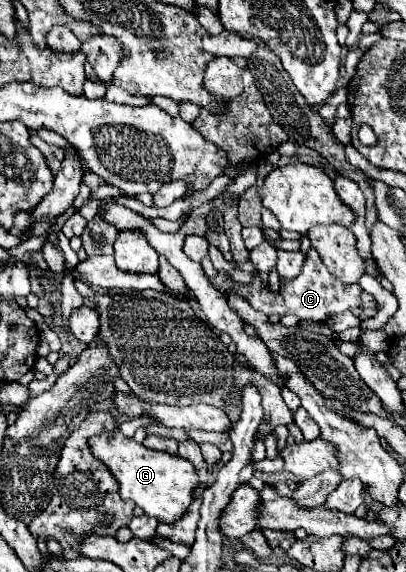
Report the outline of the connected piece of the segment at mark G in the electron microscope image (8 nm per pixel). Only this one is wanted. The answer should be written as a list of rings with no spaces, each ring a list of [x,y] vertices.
[[[119,430],[115,434],[103,432],[99,436],[93,436],[89,440],[89,446],[95,458],[103,458],[103,464],[119,480],[119,496],[123,500],[133,500],[147,516],[153,516],[165,524],[173,524],[187,514],[193,500],[193,492],[199,488],[195,466],[189,460],[163,452],[153,452],[143,444],[125,438]]]

